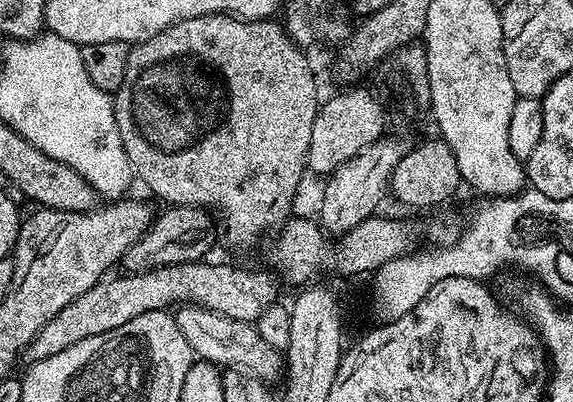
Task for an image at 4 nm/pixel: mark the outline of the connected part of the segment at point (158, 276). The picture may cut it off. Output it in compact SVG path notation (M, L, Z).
M204 259L157 267L144 273L108 276L89 287L85 295L77 295L69 307L61 307L61 311L57 311L57 315L53 315L53 319L49 319L49 323L45 323L43 330L31 340L22 360L30 363L49 355L58 355L65 351L65 347L81 343L81 339L105 335L105 331L125 327L125 323L129 323L129 319L137 319L137 315L158 309L170 310L180 305L199 305L229 319L258 322L261 314L276 304L278 298L275 296L279 293L280 282L276 274L271 273L263 269L242 269L239 265L214 265L211 259Z

